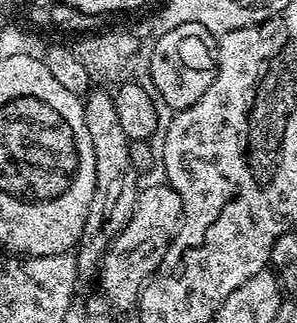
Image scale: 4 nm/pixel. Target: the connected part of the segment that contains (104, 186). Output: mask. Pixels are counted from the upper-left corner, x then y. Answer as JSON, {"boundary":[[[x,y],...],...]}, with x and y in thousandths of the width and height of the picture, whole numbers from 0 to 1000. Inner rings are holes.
{"boundary":[[[360,276],[296,282],[279,307],[279,347],[300,424],[313,433],[320,582],[313,622],[300,632],[300,672],[286,672],[286,709],[273,721],[249,793],[259,833],[273,845],[293,845],[330,830],[374,749],[407,721],[407,709],[421,709],[471,591],[455,554],[461,539],[434,486],[434,433],[421,424],[394,365],[384,291]]]}

